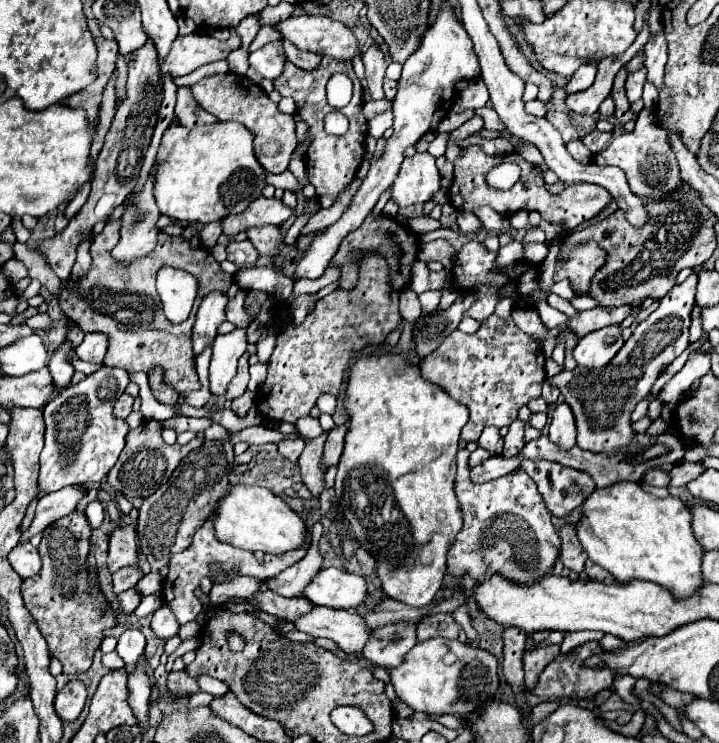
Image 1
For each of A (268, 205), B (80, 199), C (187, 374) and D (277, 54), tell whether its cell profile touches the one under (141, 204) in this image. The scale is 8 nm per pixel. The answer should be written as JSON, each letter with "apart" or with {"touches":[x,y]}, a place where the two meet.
{"A":"apart","B":"apart","C":{"touches":[138,258]},"D":"apart"}

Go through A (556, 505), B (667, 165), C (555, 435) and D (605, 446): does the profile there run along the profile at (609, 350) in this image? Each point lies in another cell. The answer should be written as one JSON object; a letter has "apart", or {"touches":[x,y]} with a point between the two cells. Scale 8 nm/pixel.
{"A":"apart","B":"apart","C":"apart","D":{"touches":[606,364]}}

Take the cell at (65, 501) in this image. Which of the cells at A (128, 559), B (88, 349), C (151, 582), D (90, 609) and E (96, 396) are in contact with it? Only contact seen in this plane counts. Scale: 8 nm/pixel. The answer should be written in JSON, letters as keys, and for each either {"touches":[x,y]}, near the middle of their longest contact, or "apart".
{"A":"apart","B":"apart","C":"apart","D":{"touches":[59,519]},"E":{"touches":[67,486]}}

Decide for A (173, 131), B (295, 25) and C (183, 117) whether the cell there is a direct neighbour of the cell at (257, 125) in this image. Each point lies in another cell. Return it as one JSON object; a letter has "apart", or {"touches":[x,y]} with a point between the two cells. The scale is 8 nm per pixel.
{"A":{"touches":[253,143]},"B":"apart","C":{"touches":[202,106]}}

